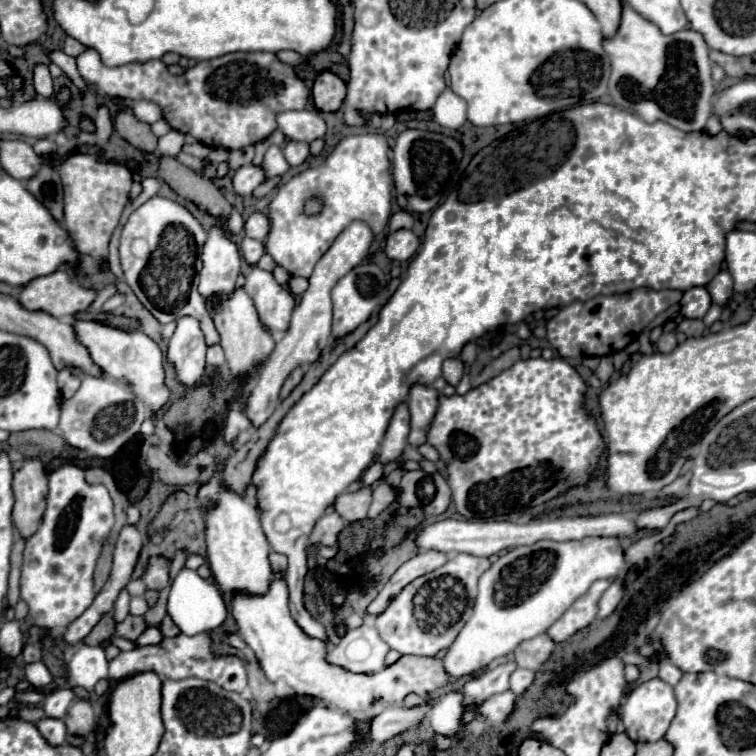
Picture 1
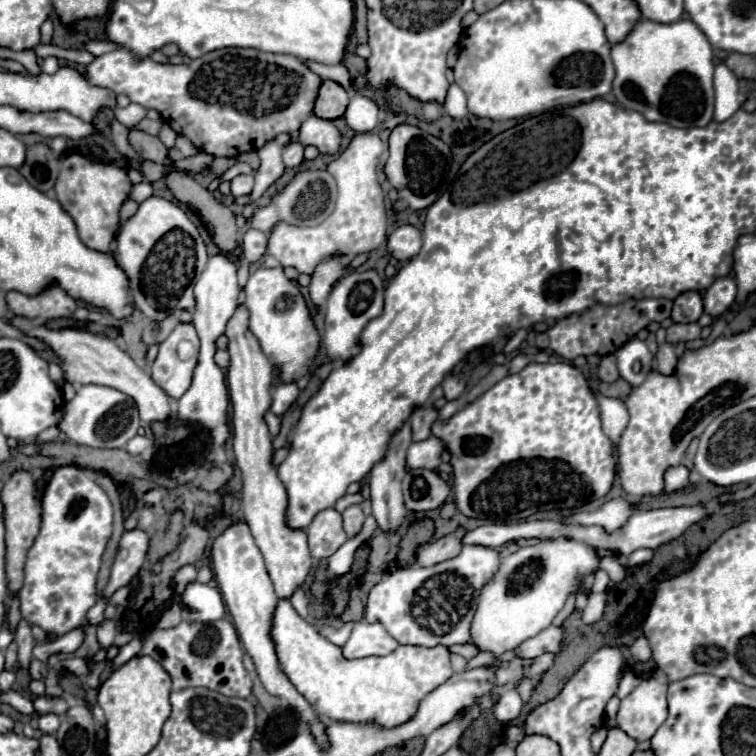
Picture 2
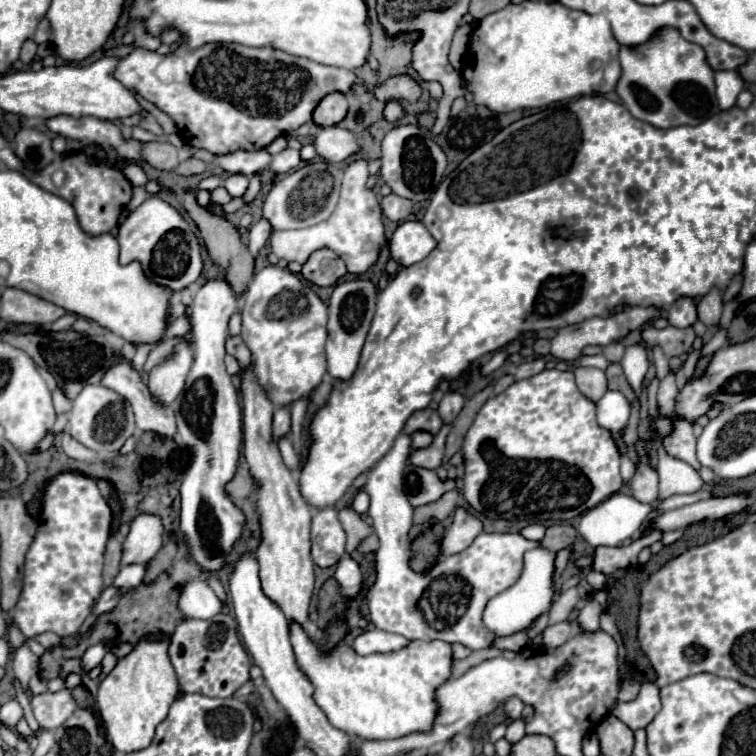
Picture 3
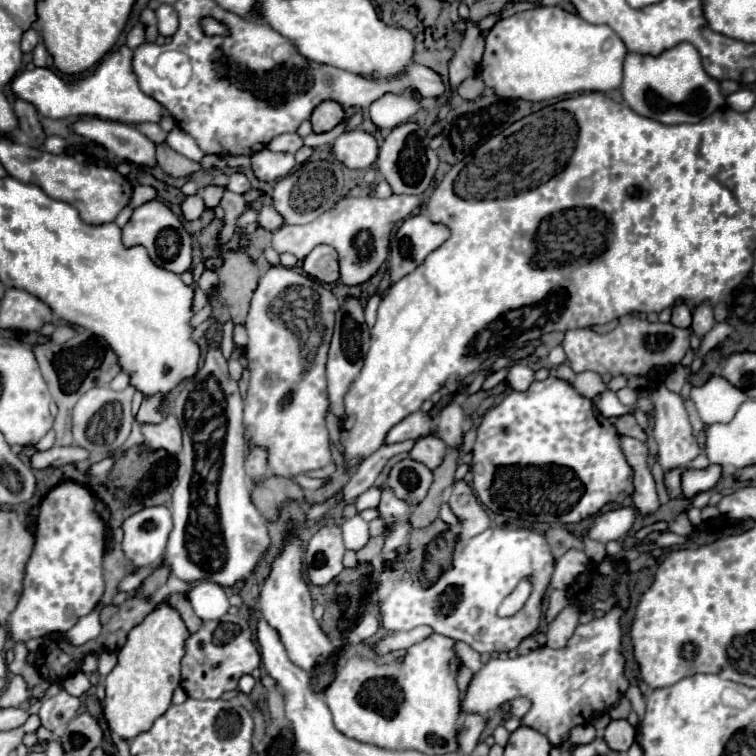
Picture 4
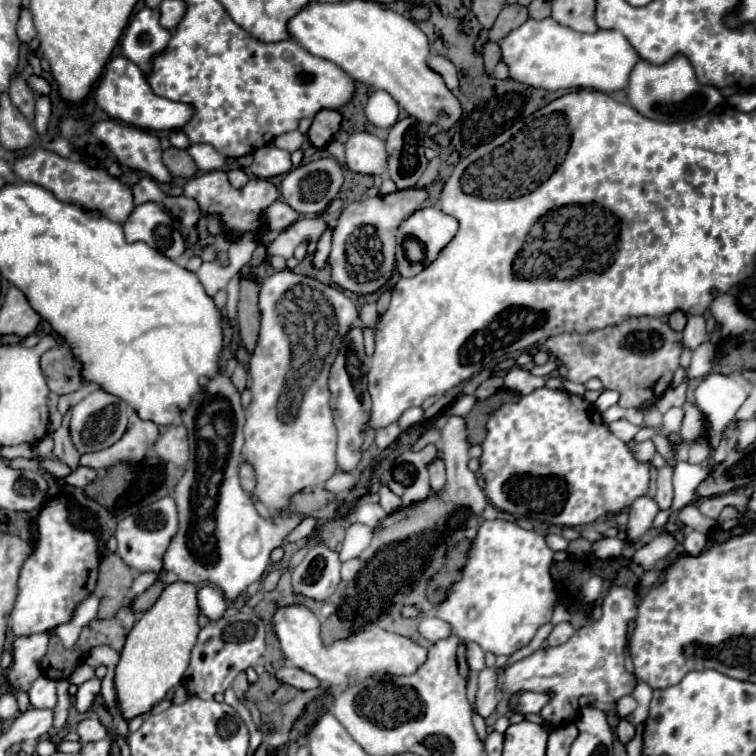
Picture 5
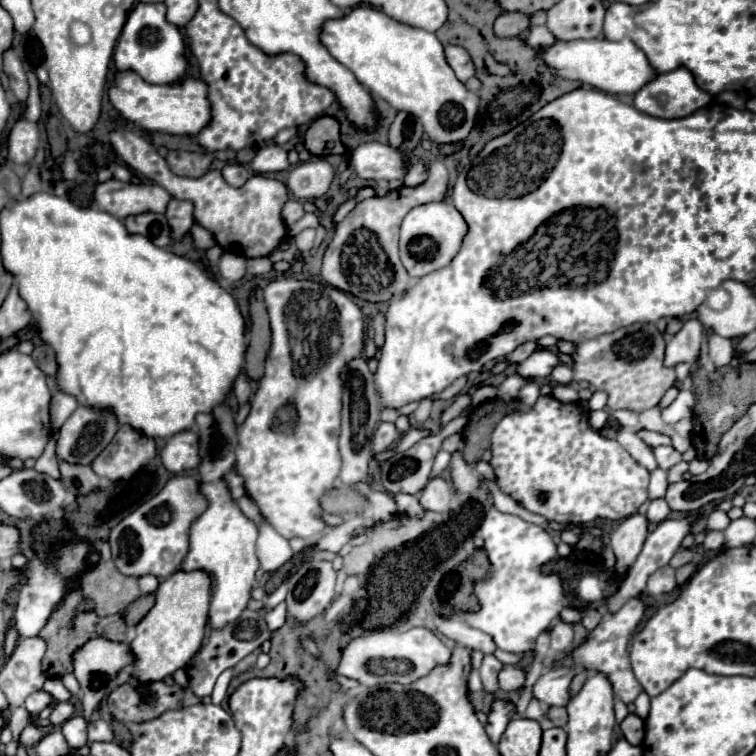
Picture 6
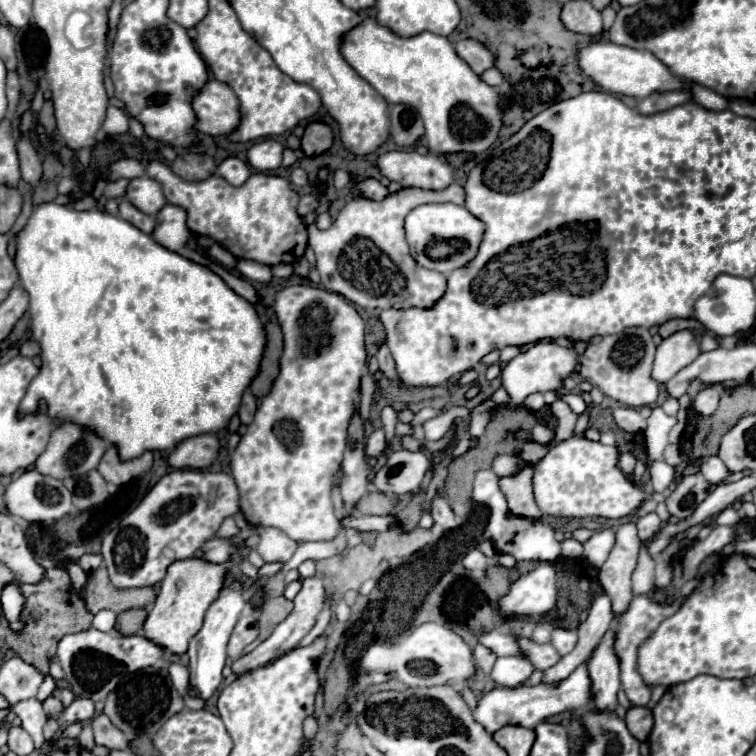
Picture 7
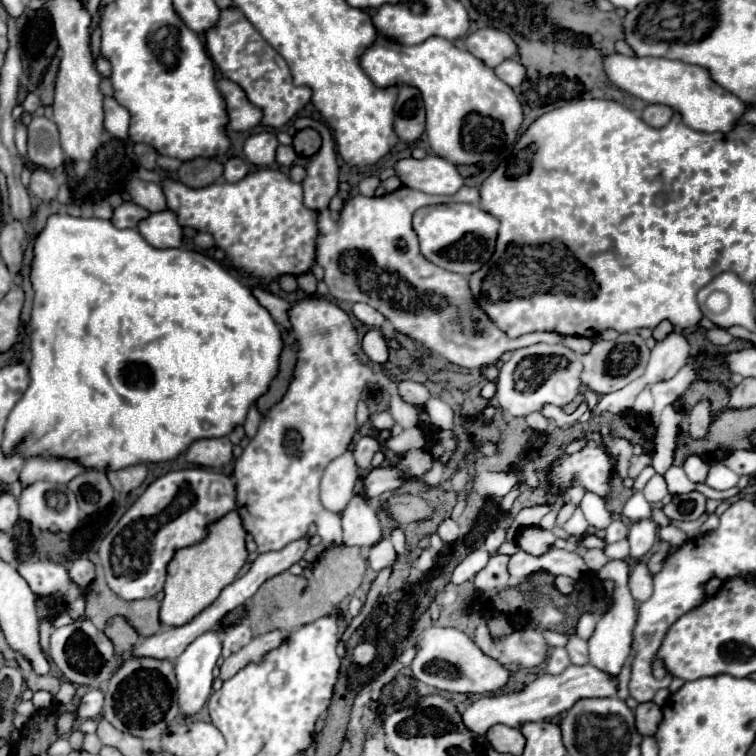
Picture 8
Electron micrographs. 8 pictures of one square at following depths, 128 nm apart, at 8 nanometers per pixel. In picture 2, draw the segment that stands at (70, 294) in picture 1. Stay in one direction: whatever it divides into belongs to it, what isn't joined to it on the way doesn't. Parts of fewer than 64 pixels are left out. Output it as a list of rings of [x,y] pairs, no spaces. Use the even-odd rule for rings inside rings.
[[[46,288],[40,296],[26,296],[20,292],[6,292],[6,304],[14,316],[20,318],[68,318],[76,310],[76,300],[70,298],[62,288]]]

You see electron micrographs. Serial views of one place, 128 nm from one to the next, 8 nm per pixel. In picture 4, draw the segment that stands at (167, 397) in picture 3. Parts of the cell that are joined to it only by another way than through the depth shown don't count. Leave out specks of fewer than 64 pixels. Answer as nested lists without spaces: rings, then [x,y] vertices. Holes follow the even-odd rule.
[[[156,394],[152,398],[144,398],[138,414],[136,414],[136,422],[138,424],[144,424],[144,422],[162,422],[164,420],[164,414],[158,410],[160,408],[160,402],[162,402],[162,396]]]

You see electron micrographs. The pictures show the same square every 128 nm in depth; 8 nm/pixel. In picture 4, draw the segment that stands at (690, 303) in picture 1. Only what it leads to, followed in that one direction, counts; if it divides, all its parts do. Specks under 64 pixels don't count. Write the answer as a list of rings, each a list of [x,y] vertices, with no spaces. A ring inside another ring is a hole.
[[[676,304],[672,308],[672,320],[670,320],[676,328],[690,328],[692,324],[692,312],[686,304]]]

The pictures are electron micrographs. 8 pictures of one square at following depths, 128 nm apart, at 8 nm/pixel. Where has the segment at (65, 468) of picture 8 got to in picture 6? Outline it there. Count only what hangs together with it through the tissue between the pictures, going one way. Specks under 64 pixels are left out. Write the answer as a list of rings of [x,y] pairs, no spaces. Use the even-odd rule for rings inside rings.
[[[78,406],[72,412],[72,416],[64,422],[64,426],[60,428],[58,442],[56,442],[56,458],[60,462],[68,462],[68,464],[90,466],[94,462],[94,458],[110,444],[110,440],[114,438],[118,428],[120,428],[120,424],[110,410],[94,410],[94,408]]]

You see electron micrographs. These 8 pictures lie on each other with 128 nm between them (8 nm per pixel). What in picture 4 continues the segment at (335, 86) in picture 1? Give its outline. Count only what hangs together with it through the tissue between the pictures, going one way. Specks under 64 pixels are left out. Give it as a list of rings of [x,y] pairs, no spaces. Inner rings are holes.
[[[326,100],[326,102],[318,104],[316,110],[312,112],[312,118],[310,118],[312,130],[316,134],[322,134],[322,132],[332,130],[342,120],[344,120],[344,110],[342,110],[342,106],[338,102],[332,102],[332,100]]]

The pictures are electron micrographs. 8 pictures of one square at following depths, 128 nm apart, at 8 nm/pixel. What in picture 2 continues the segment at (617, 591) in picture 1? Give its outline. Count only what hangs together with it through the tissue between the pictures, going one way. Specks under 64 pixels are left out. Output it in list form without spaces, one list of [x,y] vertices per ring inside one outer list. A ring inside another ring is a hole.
[[[600,592],[600,594],[590,594],[588,604],[586,604],[584,612],[582,612],[582,622],[584,622],[584,624],[596,624],[596,622],[602,618],[604,606],[606,606],[606,594],[604,594],[604,592]]]

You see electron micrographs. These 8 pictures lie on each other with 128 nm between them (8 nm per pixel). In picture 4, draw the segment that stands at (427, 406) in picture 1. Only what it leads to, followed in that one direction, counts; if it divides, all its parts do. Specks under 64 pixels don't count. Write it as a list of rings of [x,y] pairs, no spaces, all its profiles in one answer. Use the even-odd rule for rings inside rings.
[[[426,436],[416,442],[416,446],[410,450],[410,456],[422,464],[426,464],[430,470],[436,470],[446,454],[446,444],[436,436]]]

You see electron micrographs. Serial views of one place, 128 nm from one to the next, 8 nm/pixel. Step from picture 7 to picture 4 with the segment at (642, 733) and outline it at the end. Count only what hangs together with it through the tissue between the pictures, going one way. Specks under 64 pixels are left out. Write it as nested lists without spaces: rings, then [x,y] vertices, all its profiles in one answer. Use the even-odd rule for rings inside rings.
[[[612,720],[604,730],[604,740],[612,750],[626,752],[636,740],[636,730],[628,720]]]

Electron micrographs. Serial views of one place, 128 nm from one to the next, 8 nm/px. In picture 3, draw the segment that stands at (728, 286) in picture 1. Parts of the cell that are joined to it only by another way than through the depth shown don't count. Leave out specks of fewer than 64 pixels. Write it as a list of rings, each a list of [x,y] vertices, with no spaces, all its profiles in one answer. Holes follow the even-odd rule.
[[[712,288],[702,300],[698,302],[698,320],[706,326],[716,326],[722,314],[722,292]]]

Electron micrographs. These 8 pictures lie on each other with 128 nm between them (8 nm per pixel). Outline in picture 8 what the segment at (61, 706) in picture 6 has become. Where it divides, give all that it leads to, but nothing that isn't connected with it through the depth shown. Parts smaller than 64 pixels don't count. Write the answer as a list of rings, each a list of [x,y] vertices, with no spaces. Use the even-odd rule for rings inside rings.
[[[90,690],[82,700],[80,700],[80,706],[78,706],[78,718],[82,720],[88,720],[88,718],[96,718],[102,710],[102,704],[104,704],[104,692],[102,690]]]

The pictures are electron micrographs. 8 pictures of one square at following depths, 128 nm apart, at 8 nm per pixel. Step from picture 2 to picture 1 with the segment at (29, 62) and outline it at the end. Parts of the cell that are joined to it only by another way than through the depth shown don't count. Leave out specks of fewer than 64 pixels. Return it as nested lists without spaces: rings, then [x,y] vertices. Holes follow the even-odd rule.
[[[44,64],[34,66],[34,88],[36,88],[36,94],[42,98],[50,98],[54,94],[54,84],[52,84],[48,66]]]

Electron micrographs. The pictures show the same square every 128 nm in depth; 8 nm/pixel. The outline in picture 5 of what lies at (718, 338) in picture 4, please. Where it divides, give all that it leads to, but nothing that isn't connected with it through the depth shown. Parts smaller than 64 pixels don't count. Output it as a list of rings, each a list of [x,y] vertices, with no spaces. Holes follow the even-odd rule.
[[[686,376],[683,382],[676,389],[668,389],[658,398],[656,406],[662,414],[672,407],[683,406],[686,402],[686,391],[688,388],[689,379]]]

